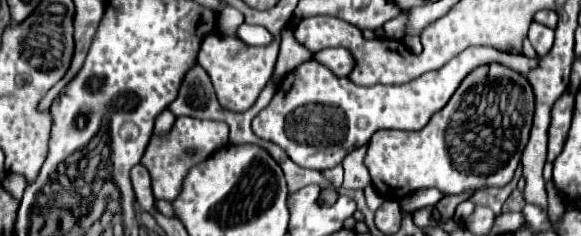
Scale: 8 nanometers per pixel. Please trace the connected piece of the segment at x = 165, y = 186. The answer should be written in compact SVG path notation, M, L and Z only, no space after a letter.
M177 117L171 133L167 133L165 137L151 139L151 145L147 147L147 153L143 155L143 161L141 161L151 173L155 199L175 201L181 193L183 179L187 177L189 169L205 161L225 143L229 143L229 127L225 123L205 121L205 119L195 119L195 117Z

